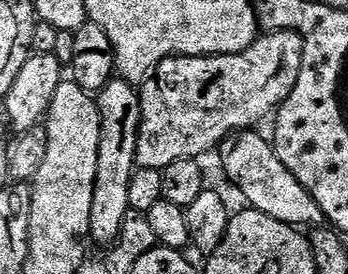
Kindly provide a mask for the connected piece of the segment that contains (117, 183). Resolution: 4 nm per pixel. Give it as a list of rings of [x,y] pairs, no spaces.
[[[114,77],[96,96],[97,108],[101,110],[99,133],[99,161],[95,165],[95,193],[91,197],[90,240],[101,247],[109,247],[121,235],[125,218],[131,215],[127,201],[131,177],[137,170],[137,150],[141,129],[141,96],[138,88]]]

